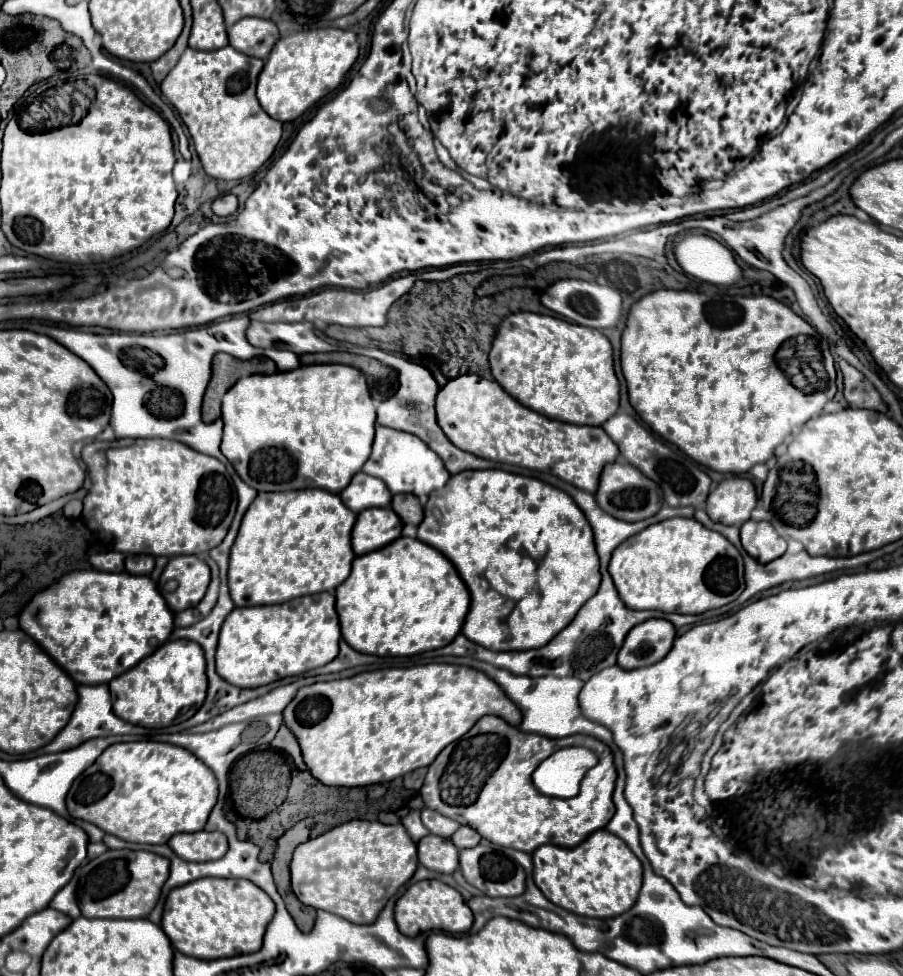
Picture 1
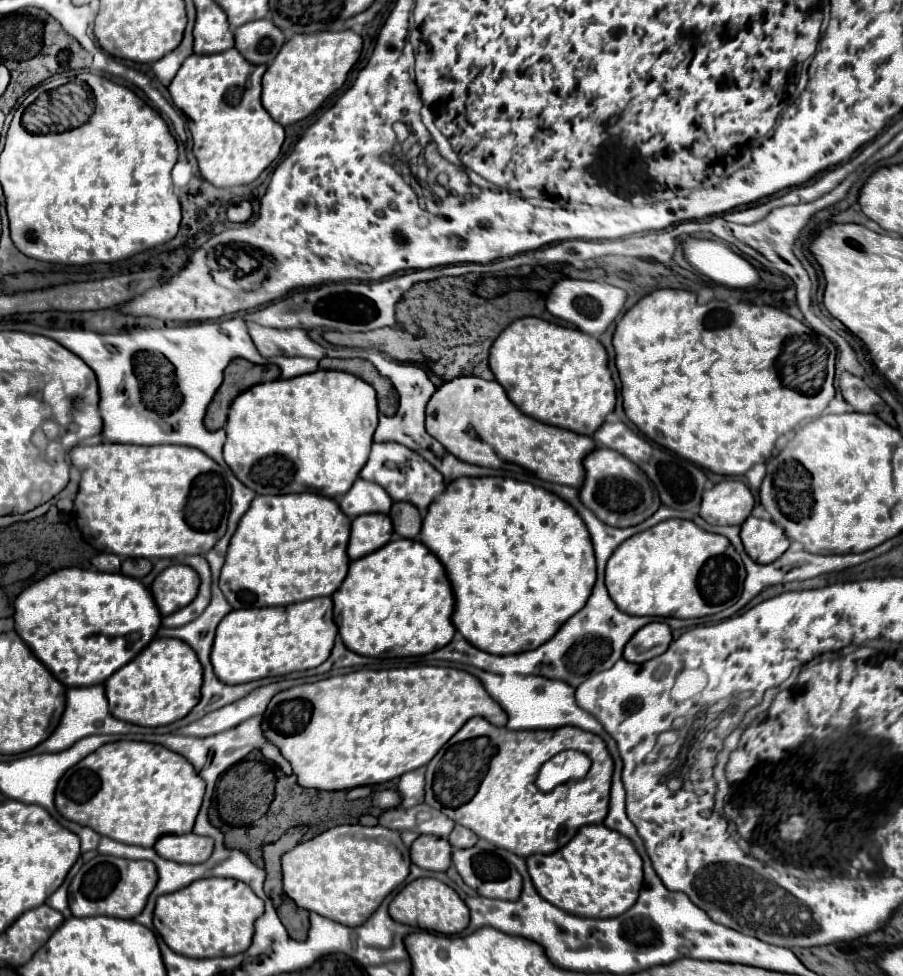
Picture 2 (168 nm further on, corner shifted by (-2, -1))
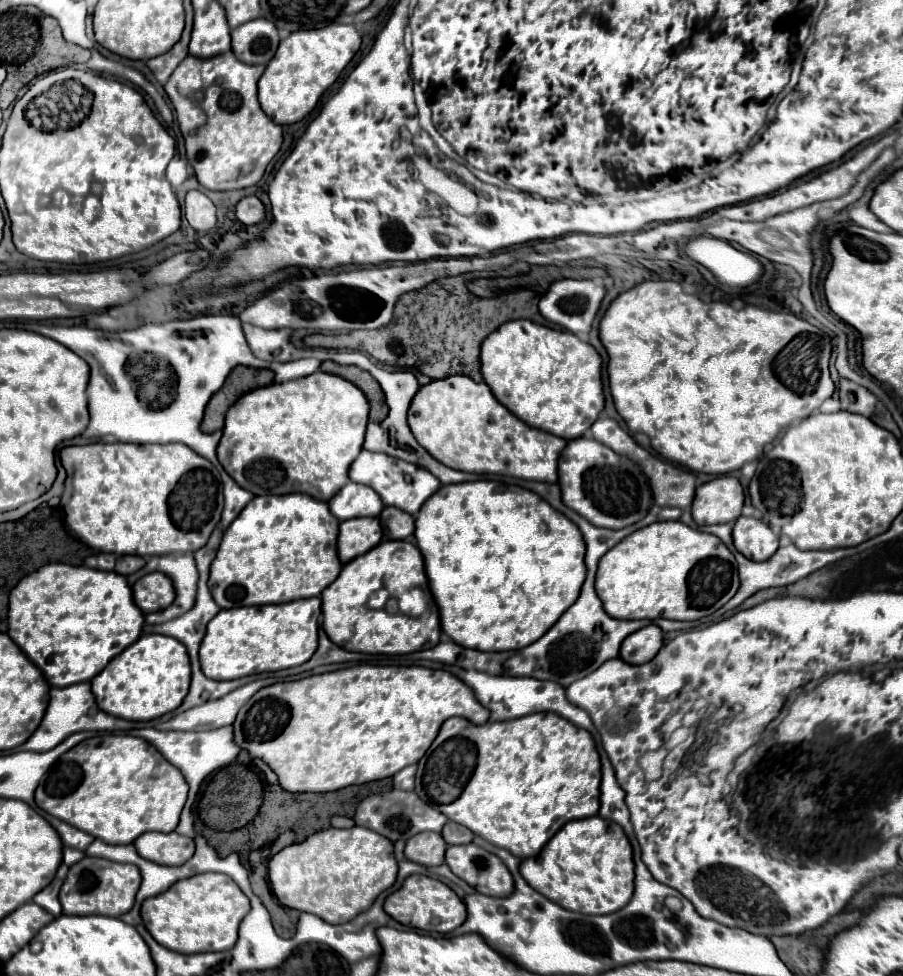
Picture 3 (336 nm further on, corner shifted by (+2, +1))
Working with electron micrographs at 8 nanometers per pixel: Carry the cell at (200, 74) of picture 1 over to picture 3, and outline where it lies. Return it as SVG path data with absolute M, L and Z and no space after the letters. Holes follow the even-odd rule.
M232 51L210 59L188 55L164 85L176 111L188 161L200 185L210 191L234 191L256 185L272 157L280 151L282 127L260 109L256 97L256 83L262 73L262 65L246 65ZM202 91L206 93L204 99L200 99Z

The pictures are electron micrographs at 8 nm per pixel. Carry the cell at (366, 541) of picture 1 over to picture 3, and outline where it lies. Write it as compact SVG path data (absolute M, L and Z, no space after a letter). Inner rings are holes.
M360 517L342 521L338 533L338 557L346 565L354 557L370 551L380 541L382 541L382 527L378 519Z

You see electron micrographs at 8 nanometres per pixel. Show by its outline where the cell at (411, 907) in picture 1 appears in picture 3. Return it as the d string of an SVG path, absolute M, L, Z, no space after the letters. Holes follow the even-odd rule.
M410 875L398 891L386 897L384 911L398 923L426 933L452 933L466 921L464 901L448 885L426 875Z

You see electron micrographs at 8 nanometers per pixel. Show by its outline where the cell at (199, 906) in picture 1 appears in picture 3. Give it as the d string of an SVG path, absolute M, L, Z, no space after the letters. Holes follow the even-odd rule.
M200 873L176 881L162 895L142 903L140 915L150 935L176 953L206 953L228 951L238 941L238 925L248 915L250 901L240 887L222 873Z

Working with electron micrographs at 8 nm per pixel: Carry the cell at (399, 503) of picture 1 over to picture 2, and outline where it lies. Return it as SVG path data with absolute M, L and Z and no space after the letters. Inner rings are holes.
M394 503L390 511L390 519L394 523L396 535L400 537L416 539L416 535L420 533L422 517L420 517L418 507L414 507L412 503Z

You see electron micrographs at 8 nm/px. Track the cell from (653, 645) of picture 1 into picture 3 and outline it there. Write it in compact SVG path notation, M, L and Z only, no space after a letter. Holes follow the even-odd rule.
M648 625L624 639L620 647L620 659L630 665L642 665L650 661L660 651L660 647L662 647L662 629L656 625Z

